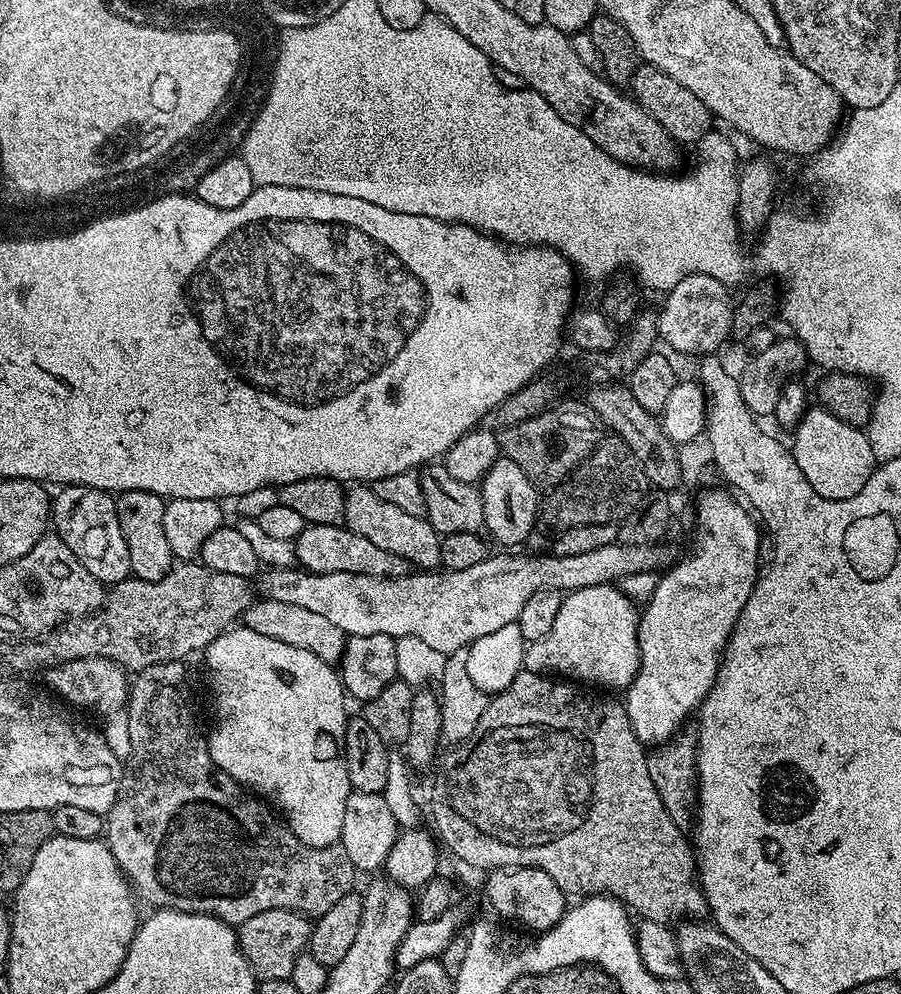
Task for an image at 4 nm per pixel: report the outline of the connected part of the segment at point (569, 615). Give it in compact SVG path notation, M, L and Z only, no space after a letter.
M611 583L567 593L550 634L525 647L523 669L541 674L549 672L585 685L627 689L640 668L639 613L635 601Z

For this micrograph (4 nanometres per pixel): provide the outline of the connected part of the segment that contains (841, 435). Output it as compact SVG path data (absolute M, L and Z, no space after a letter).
M819 406L809 407L794 429L796 437L790 440L792 457L798 462L810 486L827 500L854 498L872 478L872 469L878 461L872 453L872 443L861 429L850 426Z

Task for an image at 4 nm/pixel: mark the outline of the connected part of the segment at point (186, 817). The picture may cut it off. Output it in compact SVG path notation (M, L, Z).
M178 660L158 662L154 666L146 666L146 670L135 673L130 680L126 705L129 718L130 754L128 760L123 761L122 764L120 789L114 806L106 813L106 843L121 872L130 881L131 887L138 893L141 901L149 900L150 903L156 904L152 906L173 908L179 912L197 912L207 916L217 916L219 920L225 920L233 926L246 922L246 918L254 918L254 914L262 914L262 910L294 910L309 918L326 914L326 910L330 910L330 906L334 906L338 898L353 891L355 884L352 883L355 882L356 876L358 877L357 868L350 862L346 850L339 842L321 848L306 846L306 842L302 842L294 835L287 823L261 797L253 794L234 778L230 778L230 774L223 772L212 761L205 733L203 731L200 733L200 728L196 725L196 716L192 713L192 704L188 701L187 690L184 689L184 667L185 665Z

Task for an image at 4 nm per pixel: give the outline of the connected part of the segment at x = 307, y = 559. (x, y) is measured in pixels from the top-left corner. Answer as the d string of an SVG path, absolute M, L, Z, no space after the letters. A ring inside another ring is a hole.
M309 524L298 534L294 541L296 564L305 572L317 574L358 574L359 576L406 576L410 565L406 558L398 554L390 554L390 550L382 550L382 546L374 546L370 538L362 538L362 534L354 534L347 526L338 524Z

